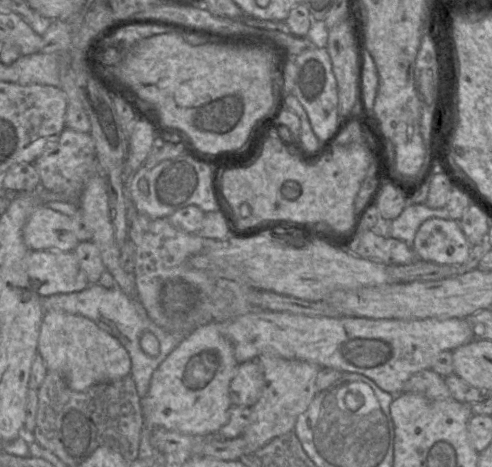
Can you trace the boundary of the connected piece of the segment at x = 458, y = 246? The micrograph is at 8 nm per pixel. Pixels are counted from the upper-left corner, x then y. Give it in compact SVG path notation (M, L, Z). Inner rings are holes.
M429 218L417 230L411 247L420 260L461 265L467 260L473 246L458 221Z

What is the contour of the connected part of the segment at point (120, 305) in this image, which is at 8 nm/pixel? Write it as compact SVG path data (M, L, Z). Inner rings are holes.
M90 284L80 292L53 294L44 297L42 298L42 306L44 311L55 309L84 316L115 337L129 353L131 377L135 382L140 398L146 396L154 371L188 334L171 333L160 328L150 319L136 297L128 296L116 286L105 288L98 284ZM144 332L151 332L159 342L159 353L155 357L145 354L140 346L140 339Z

